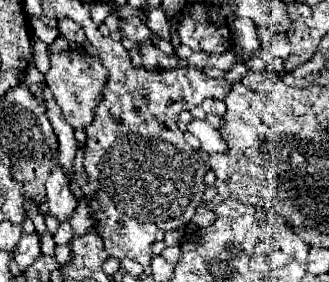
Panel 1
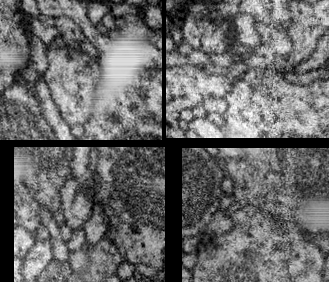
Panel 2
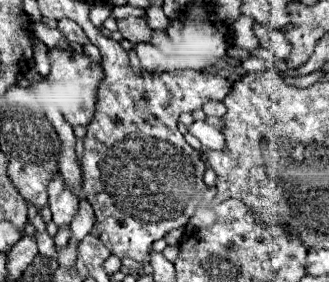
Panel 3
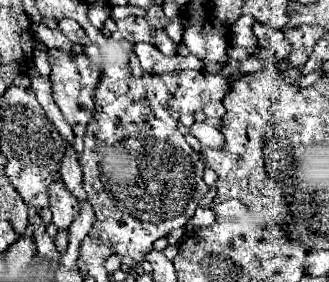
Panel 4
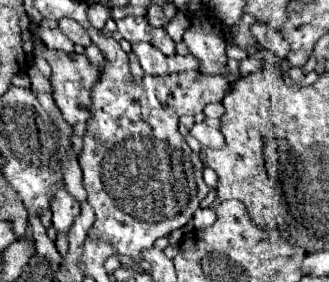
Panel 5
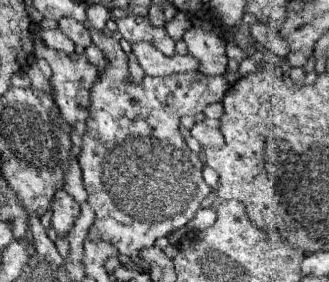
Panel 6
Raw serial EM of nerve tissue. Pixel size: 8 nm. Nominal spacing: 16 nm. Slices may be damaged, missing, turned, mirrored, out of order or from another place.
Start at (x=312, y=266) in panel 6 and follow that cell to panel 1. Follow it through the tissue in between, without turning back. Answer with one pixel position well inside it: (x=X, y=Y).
(x=320, y=262)

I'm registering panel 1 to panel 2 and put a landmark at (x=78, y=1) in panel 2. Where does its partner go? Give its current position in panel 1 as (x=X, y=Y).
(x=81, y=3)

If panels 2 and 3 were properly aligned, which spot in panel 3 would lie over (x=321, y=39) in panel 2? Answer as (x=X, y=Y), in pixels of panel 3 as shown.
(x=320, y=42)

